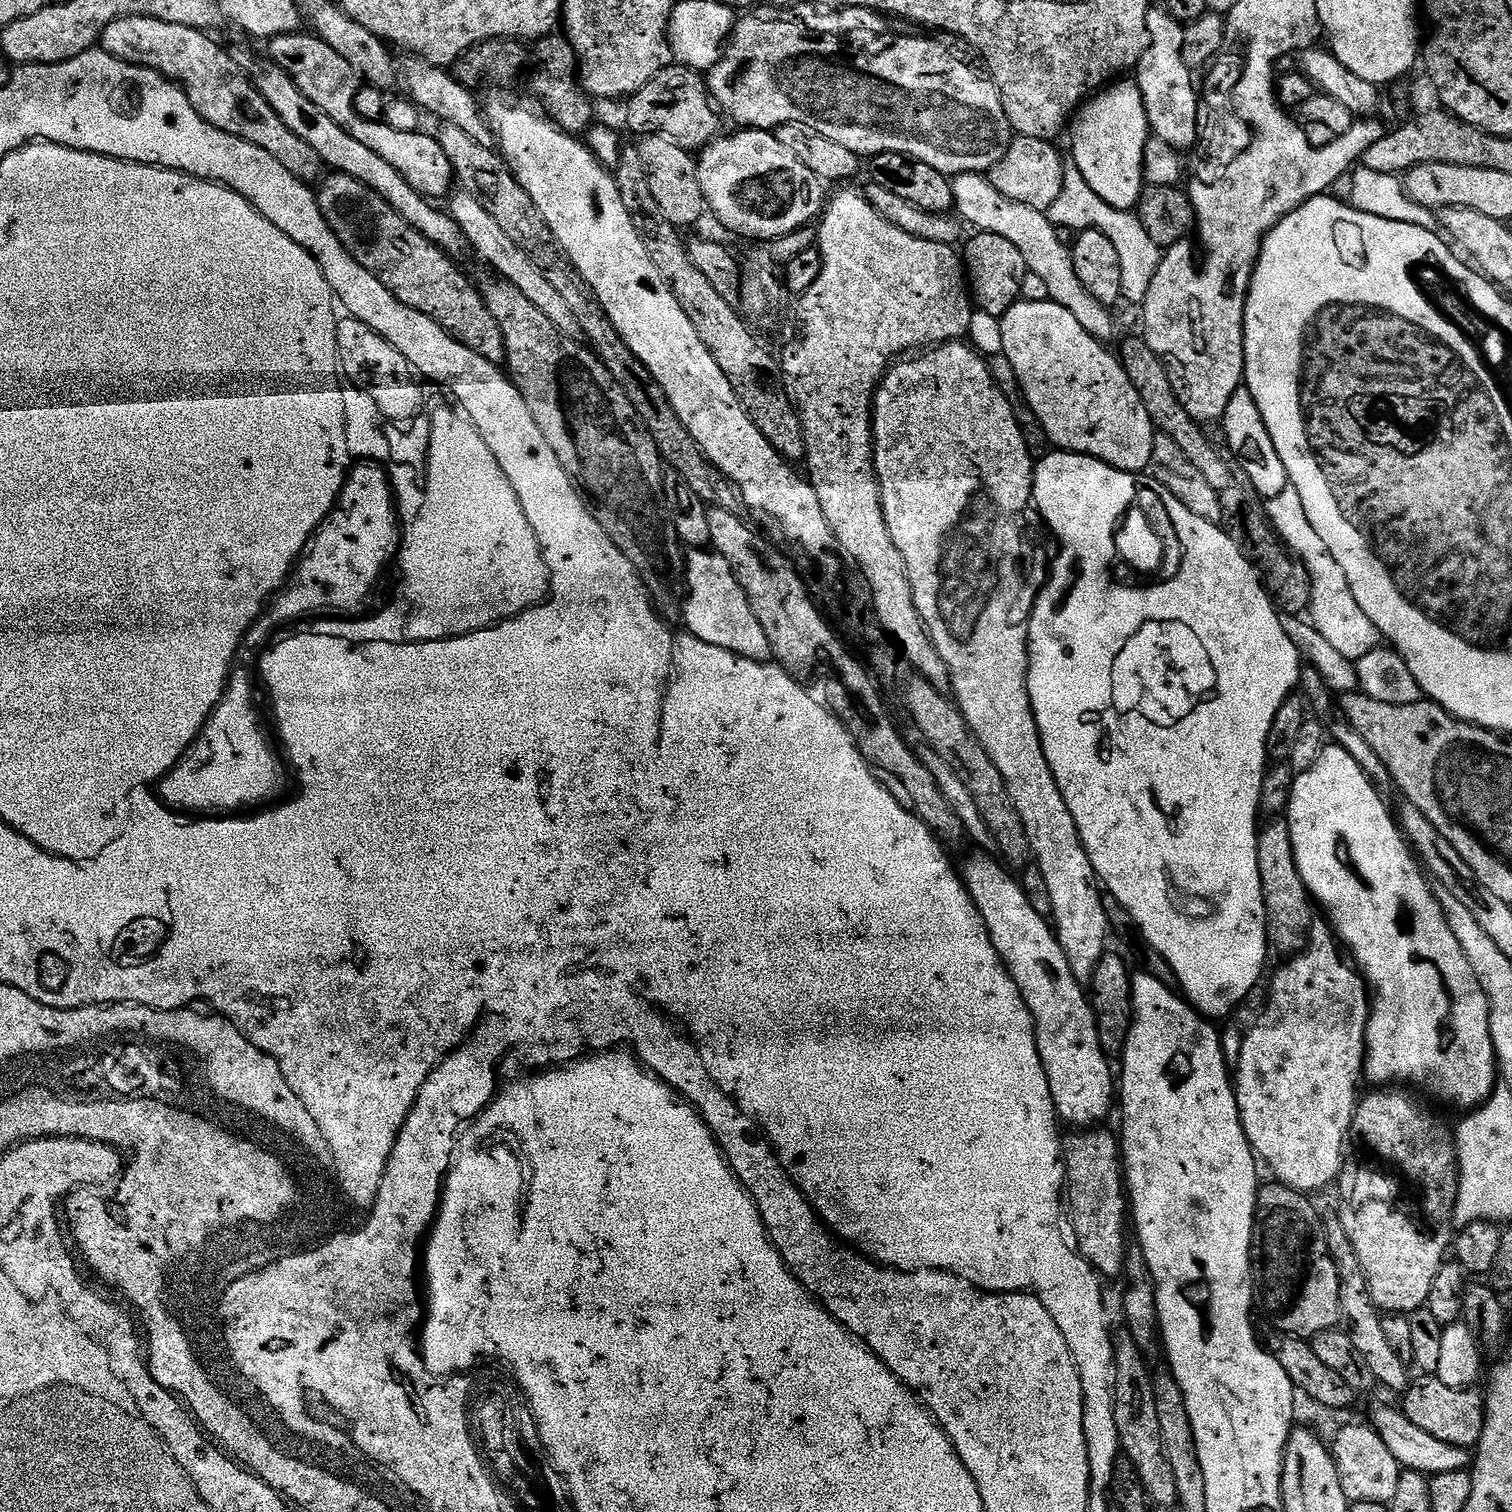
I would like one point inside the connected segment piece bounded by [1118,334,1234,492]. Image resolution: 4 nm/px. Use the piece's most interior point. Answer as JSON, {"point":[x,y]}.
{"point":[1150,375]}

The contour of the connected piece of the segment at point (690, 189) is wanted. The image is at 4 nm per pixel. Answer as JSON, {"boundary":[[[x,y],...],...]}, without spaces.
{"boundary":[[[664,136],[645,137],[639,149],[647,170],[650,190],[653,191],[654,200],[661,207],[662,214],[678,229],[686,230],[686,227],[694,225],[706,212],[695,157]]]}

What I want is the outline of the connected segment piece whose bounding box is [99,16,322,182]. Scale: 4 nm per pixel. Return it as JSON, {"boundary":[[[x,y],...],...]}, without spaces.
{"boundary":[[[127,16],[106,28],[99,47],[114,58],[161,72],[183,88],[186,98],[190,98],[190,106],[194,106],[210,126],[234,138],[242,138],[266,150],[266,154],[274,154],[274,158],[300,180],[319,181],[322,165],[318,154],[314,154],[314,149],[302,142],[294,130],[286,130],[286,122],[282,122],[270,102],[258,94],[250,77],[234,62],[231,51],[215,44],[208,36],[211,35],[199,28],[178,26],[149,16]]]}

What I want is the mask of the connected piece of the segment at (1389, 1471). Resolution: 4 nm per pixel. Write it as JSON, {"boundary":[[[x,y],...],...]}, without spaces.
{"boundary":[[[1367,1423],[1348,1424],[1333,1440],[1330,1451],[1336,1459],[1342,1490],[1352,1504],[1378,1502],[1391,1505],[1394,1494],[1398,1494],[1398,1482],[1402,1471],[1398,1458],[1390,1454],[1390,1446]]]}

